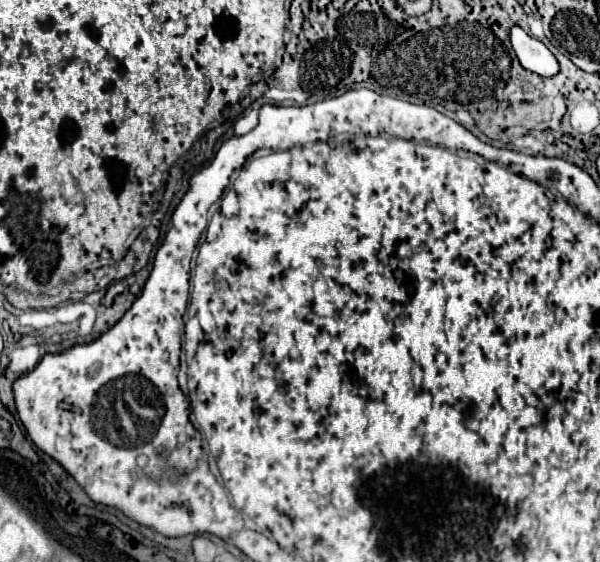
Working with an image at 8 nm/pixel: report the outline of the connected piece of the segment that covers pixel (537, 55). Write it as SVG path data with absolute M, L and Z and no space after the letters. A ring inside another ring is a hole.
M512 26L508 30L508 34L510 34L512 50L514 50L516 58L520 60L522 68L526 68L542 78L550 78L560 72L560 64L558 64L556 56L540 40L528 36L520 26Z

